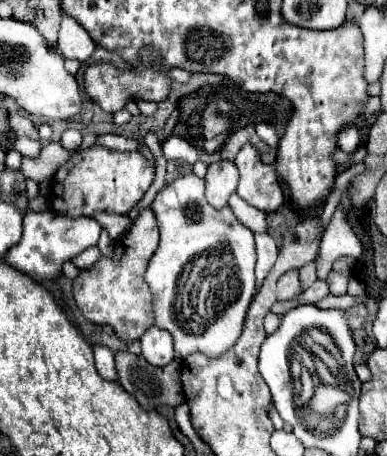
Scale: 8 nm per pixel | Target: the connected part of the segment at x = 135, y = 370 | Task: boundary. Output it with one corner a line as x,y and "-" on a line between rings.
119,351
115,355
115,367
117,367
119,385
125,391
129,391
139,401
139,405
143,409
155,409
157,405
179,405
185,399
183,389
181,389
181,381
179,381
181,367
175,361
167,367
153,367
143,359
143,355
133,355
129,351

